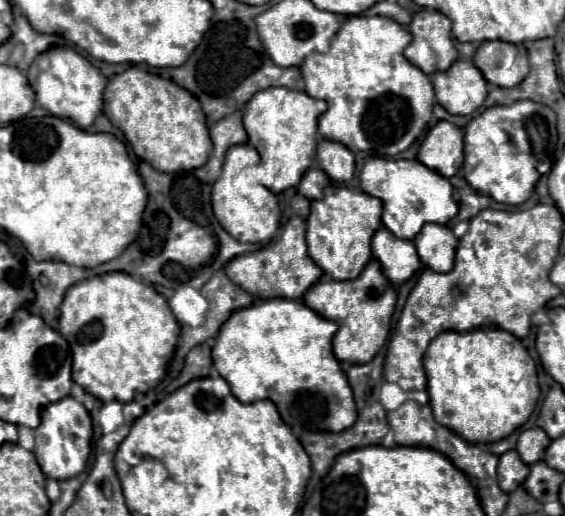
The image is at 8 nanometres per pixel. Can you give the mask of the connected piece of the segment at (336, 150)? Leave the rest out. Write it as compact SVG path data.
M321 140L317 146L317 166L335 182L347 182L355 174L355 156L349 148L333 140Z

